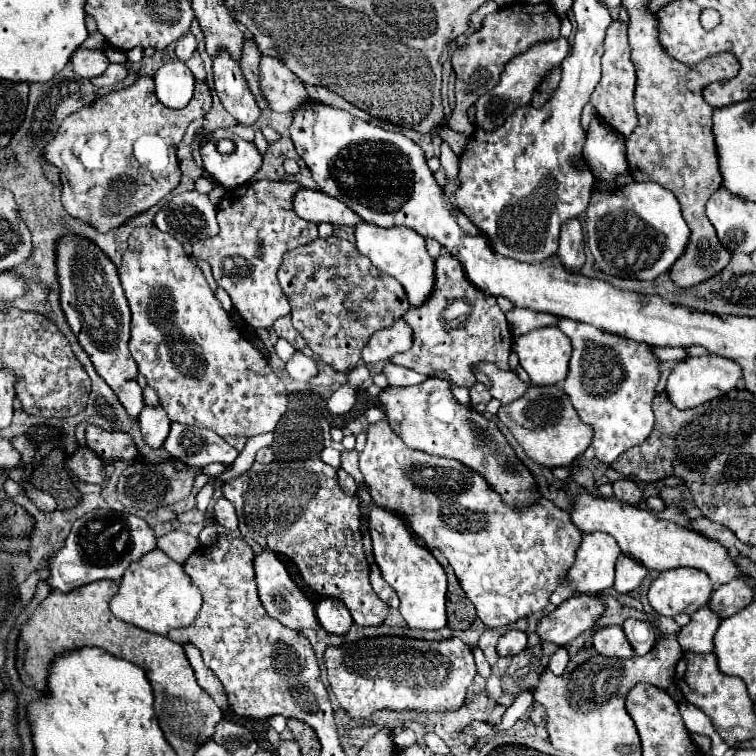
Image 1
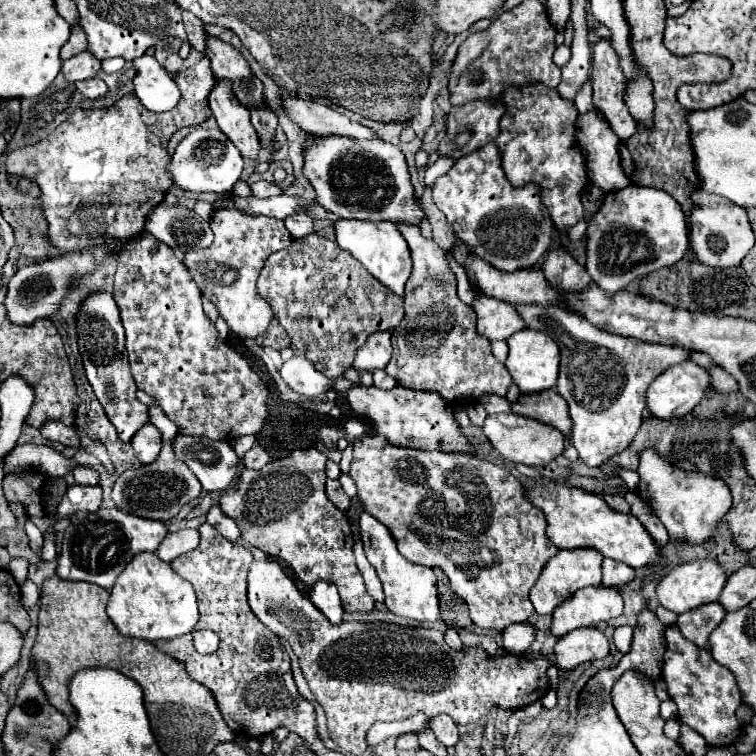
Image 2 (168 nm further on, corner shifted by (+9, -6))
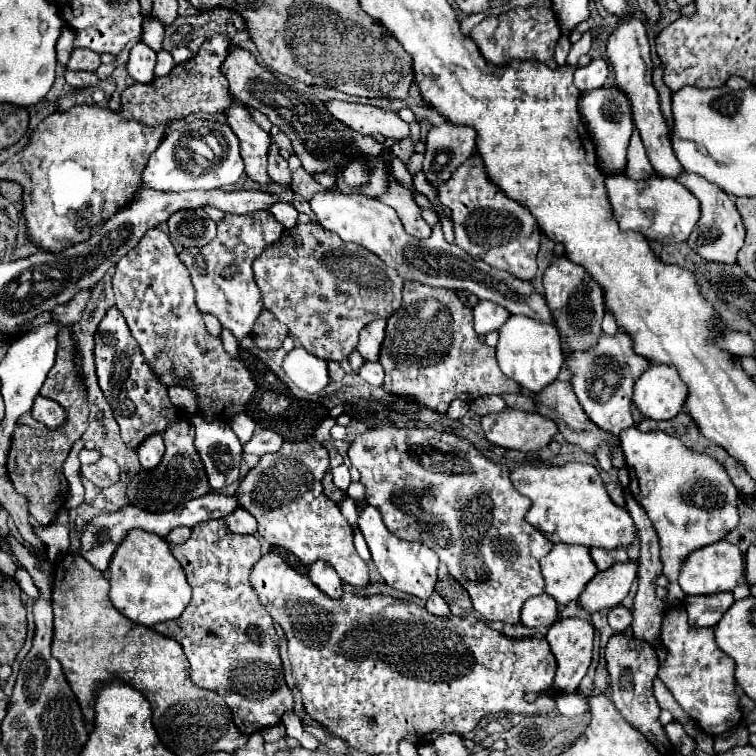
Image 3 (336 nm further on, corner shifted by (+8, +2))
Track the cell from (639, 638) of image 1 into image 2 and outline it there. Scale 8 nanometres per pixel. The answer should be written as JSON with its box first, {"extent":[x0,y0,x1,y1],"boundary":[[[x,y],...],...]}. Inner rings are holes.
{"extent":[614,626,632,654],"boundary":[[[618,626],[614,630],[614,644],[616,648],[626,654],[628,648],[630,648],[630,640],[632,640],[632,626]]]}

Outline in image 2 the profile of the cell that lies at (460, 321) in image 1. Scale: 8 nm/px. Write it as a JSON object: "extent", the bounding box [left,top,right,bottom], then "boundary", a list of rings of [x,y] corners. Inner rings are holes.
{"extent":[386,224,512,404],"boundary":[[[396,224],[396,226],[410,246],[414,270],[412,270],[412,276],[406,282],[406,290],[404,290],[404,310],[406,310],[406,314],[404,314],[400,326],[392,332],[394,354],[392,354],[392,358],[386,366],[386,372],[390,372],[390,376],[404,388],[434,390],[446,402],[452,402],[452,404],[454,402],[474,404],[484,394],[506,396],[506,392],[512,384],[510,374],[506,372],[504,364],[494,360],[494,356],[490,352],[490,342],[484,336],[476,334],[474,310],[456,296],[456,276],[448,270],[444,250],[434,240],[424,238],[416,224]]]}

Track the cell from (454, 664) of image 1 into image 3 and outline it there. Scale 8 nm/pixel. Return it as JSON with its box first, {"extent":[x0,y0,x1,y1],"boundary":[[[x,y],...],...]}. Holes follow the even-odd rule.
{"extent":[249,554,557,752],"boundary":[[[263,554],[251,568],[249,582],[273,622],[285,630],[293,678],[303,692],[307,714],[325,726],[329,734],[339,736],[359,752],[397,752],[399,740],[406,739],[415,745],[427,742],[427,738],[433,742],[443,732],[463,736],[483,716],[499,710],[547,714],[555,708],[553,696],[541,696],[537,702],[527,702],[525,698],[527,692],[545,692],[553,686],[557,662],[545,638],[509,640],[475,616],[441,620],[423,606],[391,596],[343,594],[341,600],[331,600],[307,576],[287,566],[279,554]],[[369,718],[375,718],[375,726],[369,726]]]}

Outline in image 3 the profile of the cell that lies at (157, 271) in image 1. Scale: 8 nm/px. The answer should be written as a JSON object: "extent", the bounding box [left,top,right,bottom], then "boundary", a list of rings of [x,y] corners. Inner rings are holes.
{"extent":[113,228,255,422],"boundary":[[[151,228],[139,244],[117,262],[113,284],[117,308],[163,386],[193,390],[199,404],[197,414],[211,422],[229,420],[245,410],[255,392],[253,374],[241,360],[235,360],[225,352],[219,338],[207,332],[195,304],[187,266],[179,260],[175,246],[163,230]]]}

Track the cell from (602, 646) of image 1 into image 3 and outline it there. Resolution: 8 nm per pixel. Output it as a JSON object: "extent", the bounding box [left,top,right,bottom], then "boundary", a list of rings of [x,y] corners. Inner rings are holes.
{"extent":[545,618,593,692],"boundary":[[[561,618],[549,628],[545,638],[557,660],[553,692],[575,692],[591,664],[593,624],[581,618]]]}

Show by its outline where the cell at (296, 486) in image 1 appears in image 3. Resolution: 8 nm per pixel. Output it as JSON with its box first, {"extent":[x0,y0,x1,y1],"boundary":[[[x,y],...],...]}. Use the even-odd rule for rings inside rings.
{"extent":[237,442,369,588],"boundary":[[[283,442],[281,450],[275,454],[265,454],[257,462],[255,468],[247,472],[247,476],[239,482],[237,496],[239,496],[239,508],[251,512],[257,520],[257,534],[267,540],[273,546],[281,546],[289,552],[293,552],[305,566],[311,566],[317,560],[323,560],[331,566],[335,566],[339,578],[345,584],[351,584],[355,588],[365,588],[369,580],[369,568],[367,564],[359,558],[353,546],[353,528],[343,520],[343,514],[339,512],[339,506],[329,500],[323,494],[321,480],[329,468],[329,450],[321,442]]]}

